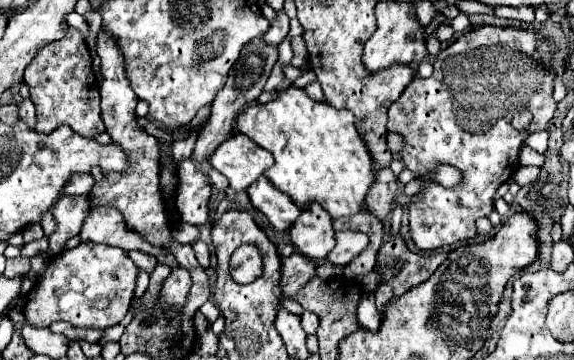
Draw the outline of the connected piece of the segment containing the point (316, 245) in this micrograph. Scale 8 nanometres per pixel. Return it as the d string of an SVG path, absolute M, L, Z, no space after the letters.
M311 205L311 209L301 211L295 225L289 229L289 239L301 255L311 259L327 257L335 245L335 231L329 213L319 205Z

